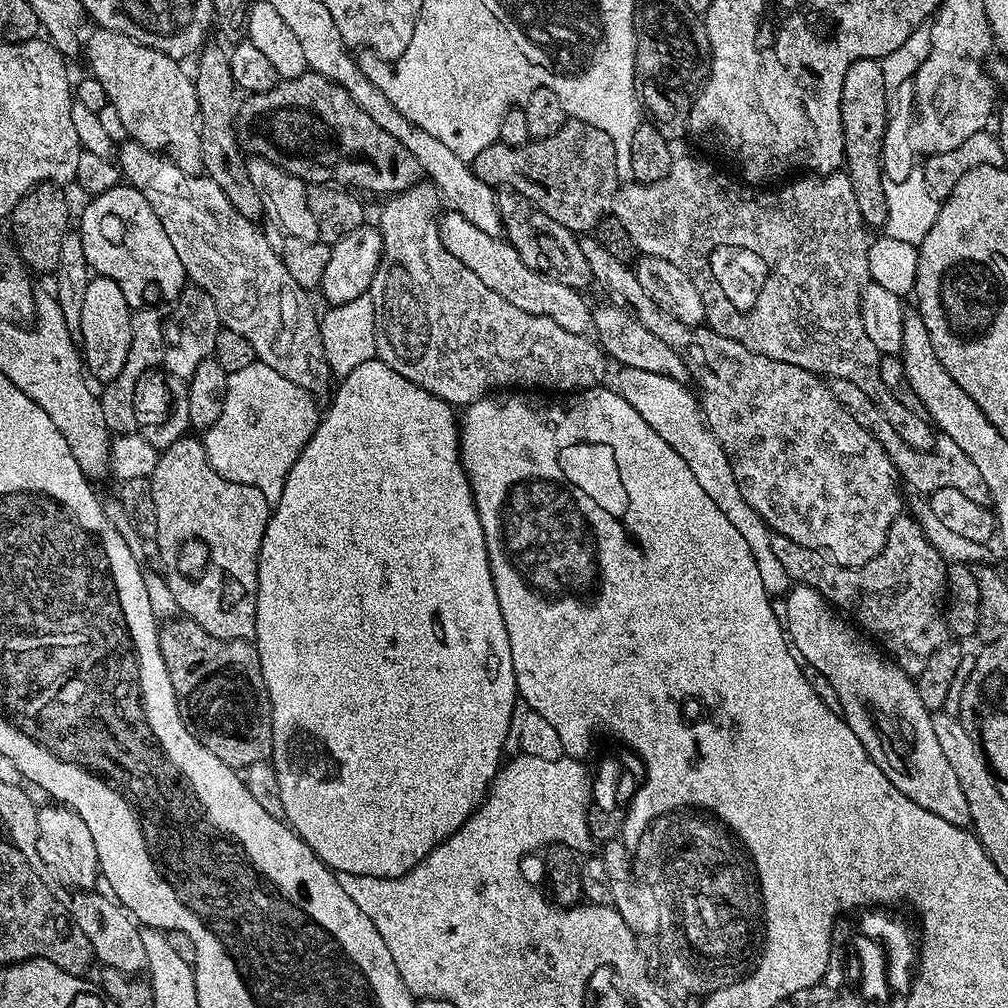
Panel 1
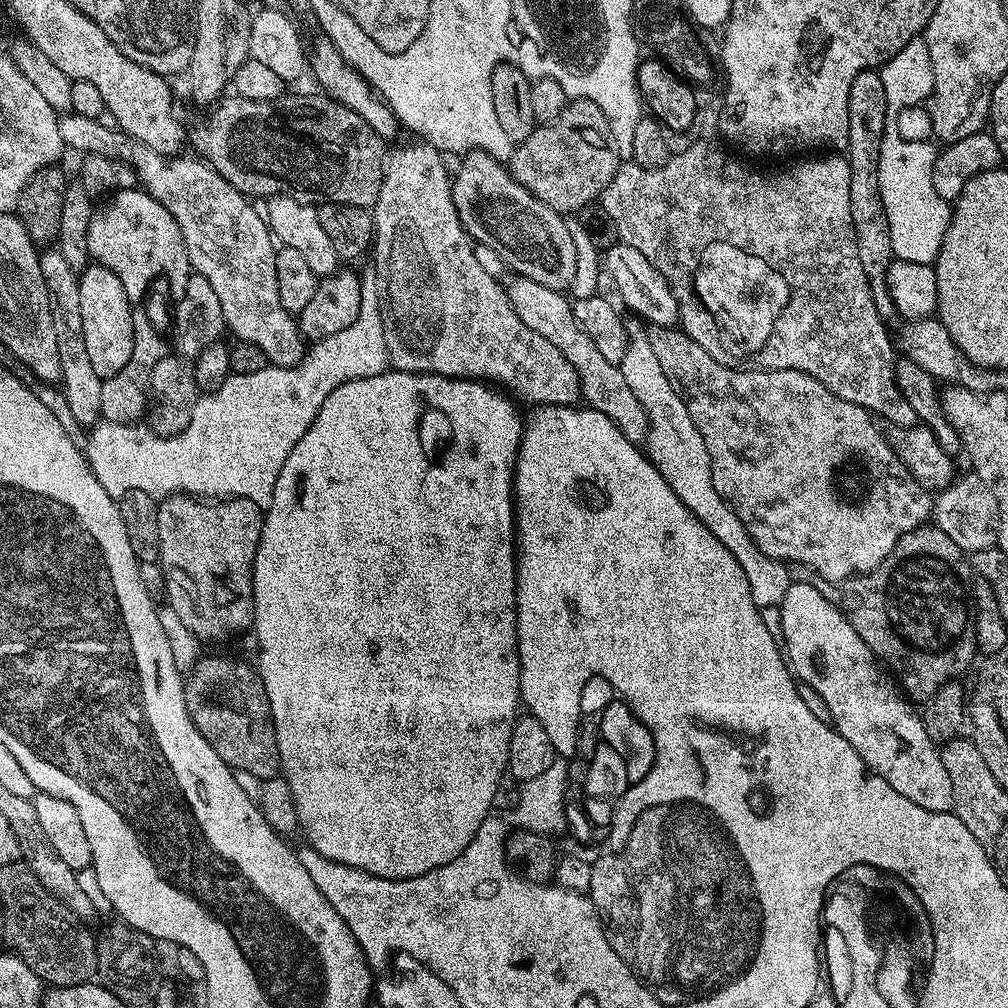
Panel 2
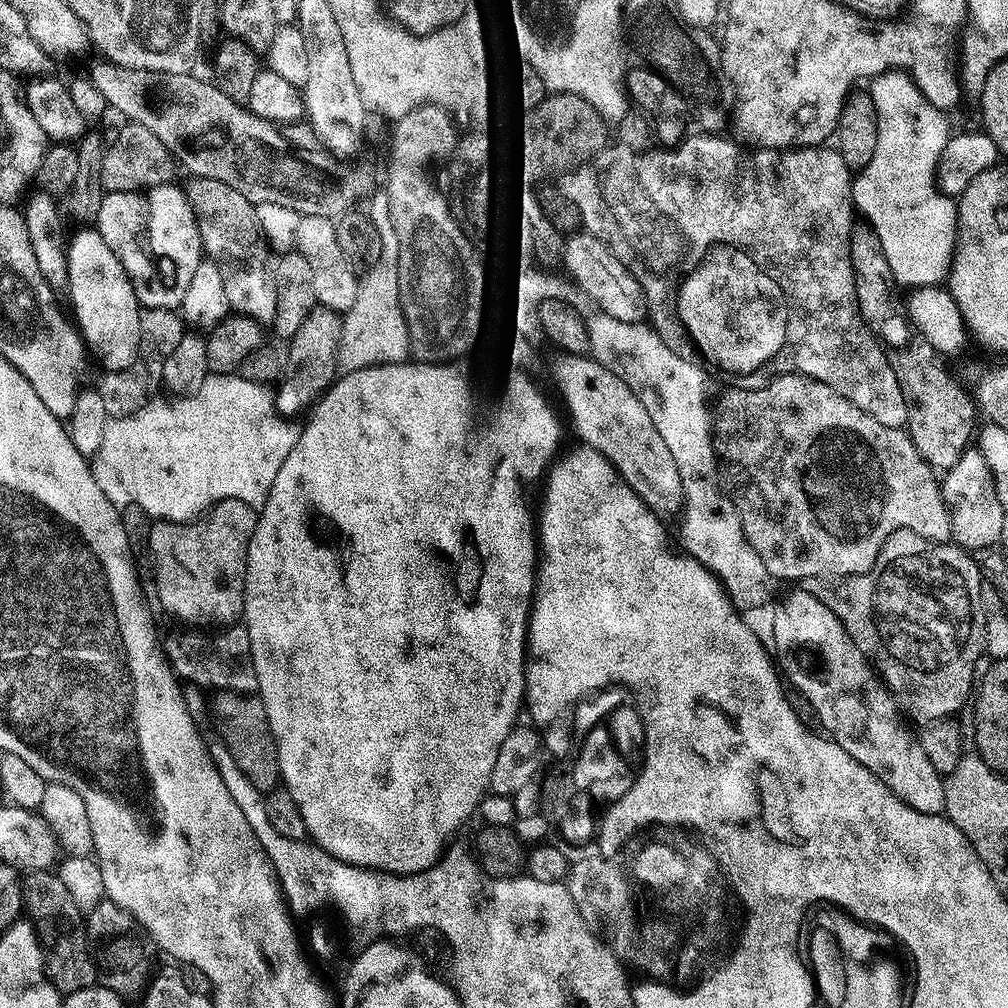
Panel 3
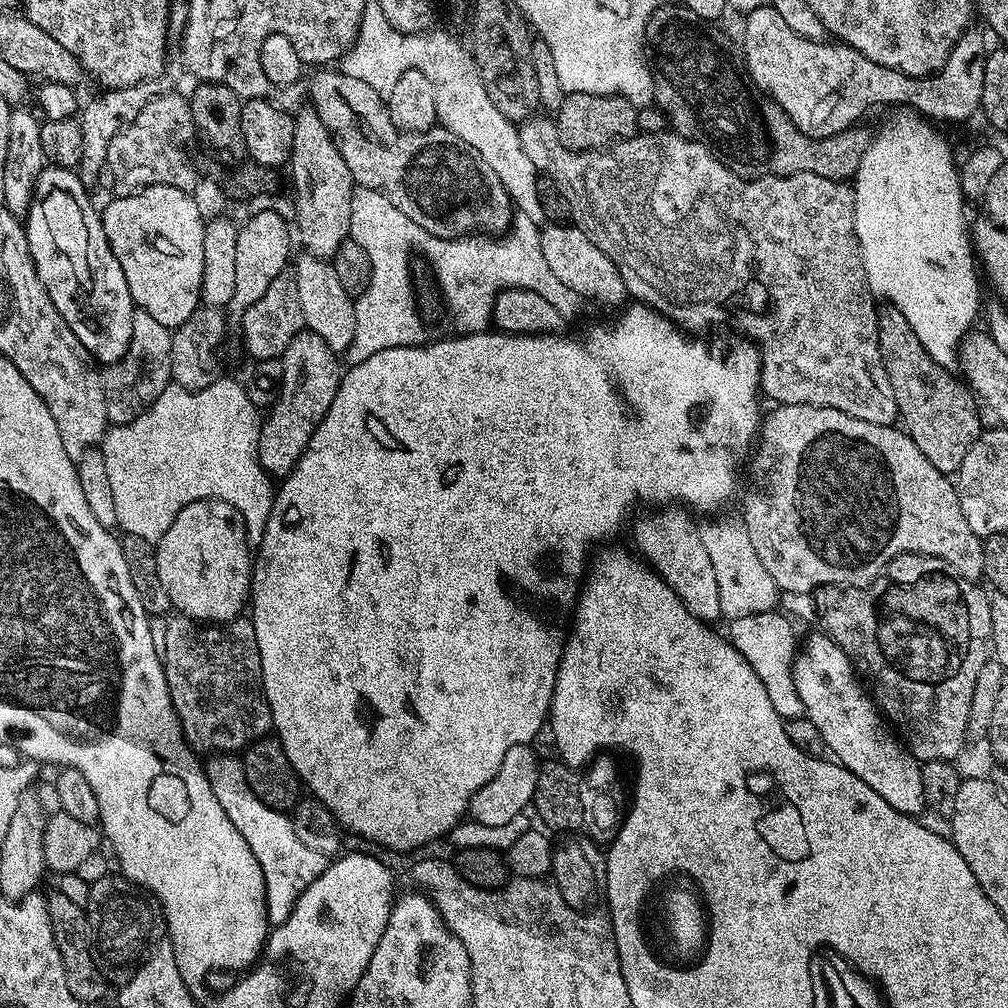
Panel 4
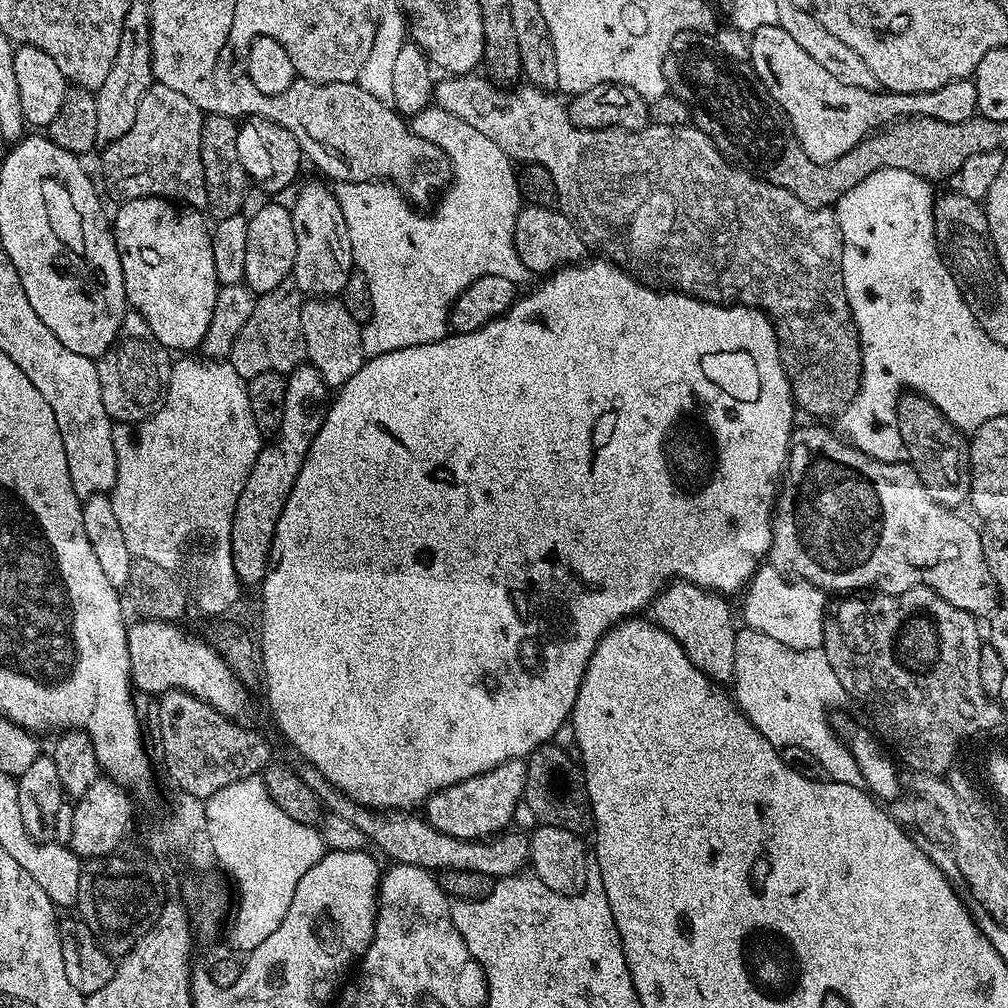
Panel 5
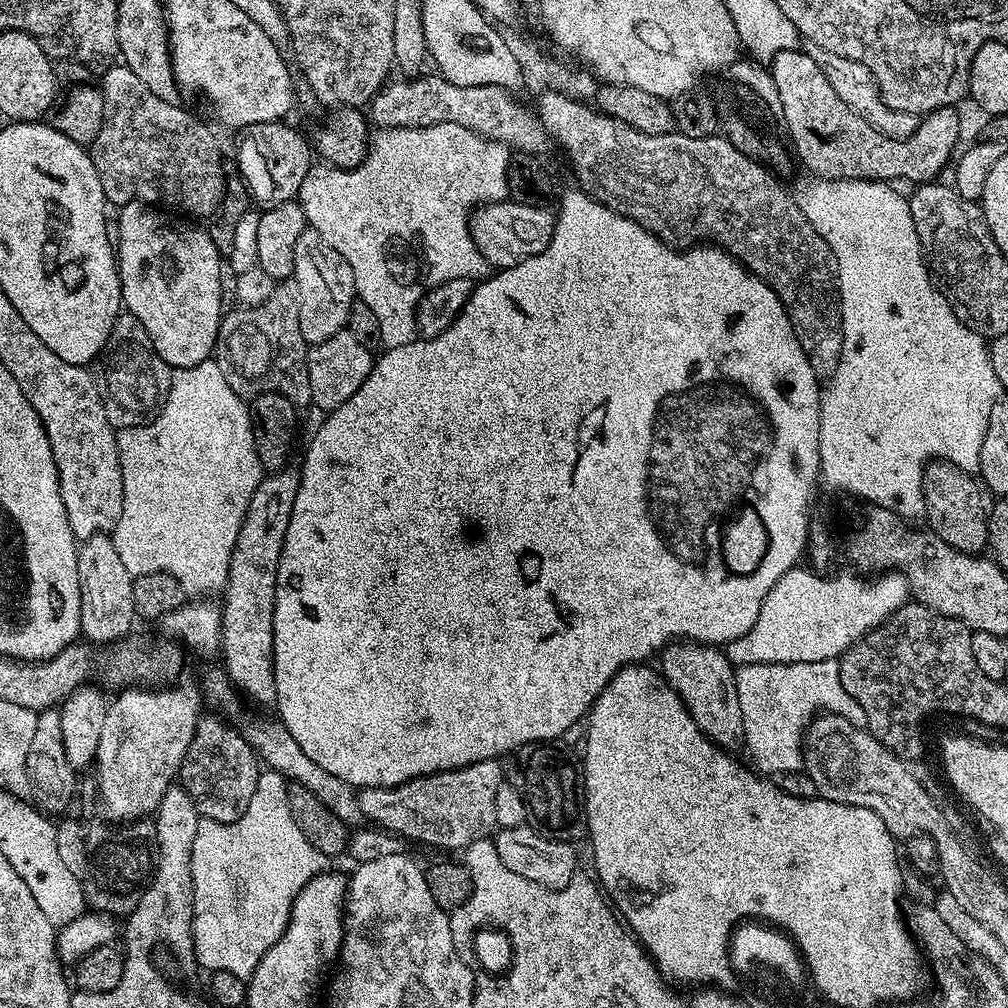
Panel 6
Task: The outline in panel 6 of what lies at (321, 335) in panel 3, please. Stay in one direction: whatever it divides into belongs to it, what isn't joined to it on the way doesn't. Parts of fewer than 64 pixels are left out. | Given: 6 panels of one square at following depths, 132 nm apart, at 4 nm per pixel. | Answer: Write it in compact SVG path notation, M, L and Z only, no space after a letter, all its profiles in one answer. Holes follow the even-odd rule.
M294 466L268 472L261 479L254 498L242 518L234 550L230 554L228 581L224 583L222 607L220 610L219 655L224 655L223 671L241 693L249 692L260 704L276 703L276 675L274 674L274 606L276 605L276 579L278 558L282 558L282 542L286 538L286 526L290 526L290 514L294 510L294 498L298 498L300 468Z

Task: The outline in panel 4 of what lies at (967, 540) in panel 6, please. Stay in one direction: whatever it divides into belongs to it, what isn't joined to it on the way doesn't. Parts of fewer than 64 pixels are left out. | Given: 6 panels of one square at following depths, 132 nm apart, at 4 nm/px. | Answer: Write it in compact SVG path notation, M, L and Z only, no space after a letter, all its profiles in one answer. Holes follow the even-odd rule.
M888 306L879 313L878 316L878 338L880 339L880 349L882 350L882 362L886 366L886 374L890 378L890 386L894 386L894 398L898 402L899 423L908 437L930 458L938 470L942 470L945 475L951 475L959 471L960 466L970 446L980 437L982 425L980 425L980 412L978 400L970 391L969 386L959 375L951 376L953 373L944 368L918 342L914 330L910 330L910 324L898 309Z

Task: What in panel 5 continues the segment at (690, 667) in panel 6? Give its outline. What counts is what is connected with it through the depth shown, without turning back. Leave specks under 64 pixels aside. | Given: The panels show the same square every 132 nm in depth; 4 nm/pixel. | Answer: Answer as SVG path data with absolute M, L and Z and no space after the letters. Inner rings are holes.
M677 580L669 583L650 605L651 619L662 630L666 630L666 634L670 634L680 643L686 658L690 658L690 662L695 668L702 670L702 674L706 674L709 680L717 682L732 680L734 674L734 642L738 631L738 624L732 621L732 608L724 600L727 599L723 595L713 594L706 588L699 588L696 584L687 584L684 580Z

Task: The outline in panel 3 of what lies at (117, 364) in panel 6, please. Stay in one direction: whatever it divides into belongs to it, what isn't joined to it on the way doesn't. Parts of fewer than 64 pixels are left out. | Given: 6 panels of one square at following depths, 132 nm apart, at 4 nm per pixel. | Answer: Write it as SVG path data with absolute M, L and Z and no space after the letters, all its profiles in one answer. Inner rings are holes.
M141 307L138 334L140 341L136 347L134 362L130 362L126 370L104 372L98 385L100 397L106 405L106 414L113 420L138 414L138 410L142 410L142 406L146 406L157 395L156 387L159 389L162 384L162 366L174 346L182 342L186 325L173 309Z

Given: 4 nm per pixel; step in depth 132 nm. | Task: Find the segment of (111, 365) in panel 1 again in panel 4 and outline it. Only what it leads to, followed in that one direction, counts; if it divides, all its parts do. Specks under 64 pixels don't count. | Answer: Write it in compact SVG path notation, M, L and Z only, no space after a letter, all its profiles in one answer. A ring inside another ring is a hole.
M46 166L36 178L32 205L28 208L26 217L26 231L30 258L34 258L36 273L46 294L50 294L50 302L56 307L58 314L66 318L66 326L74 330L78 342L86 346L93 360L105 365L118 362L118 358L126 354L126 346L130 346L134 305L126 286L126 274L122 274L122 266L118 266L118 258L114 258L110 250L101 213L92 205L88 196L91 196L89 189L84 187L73 169Z

